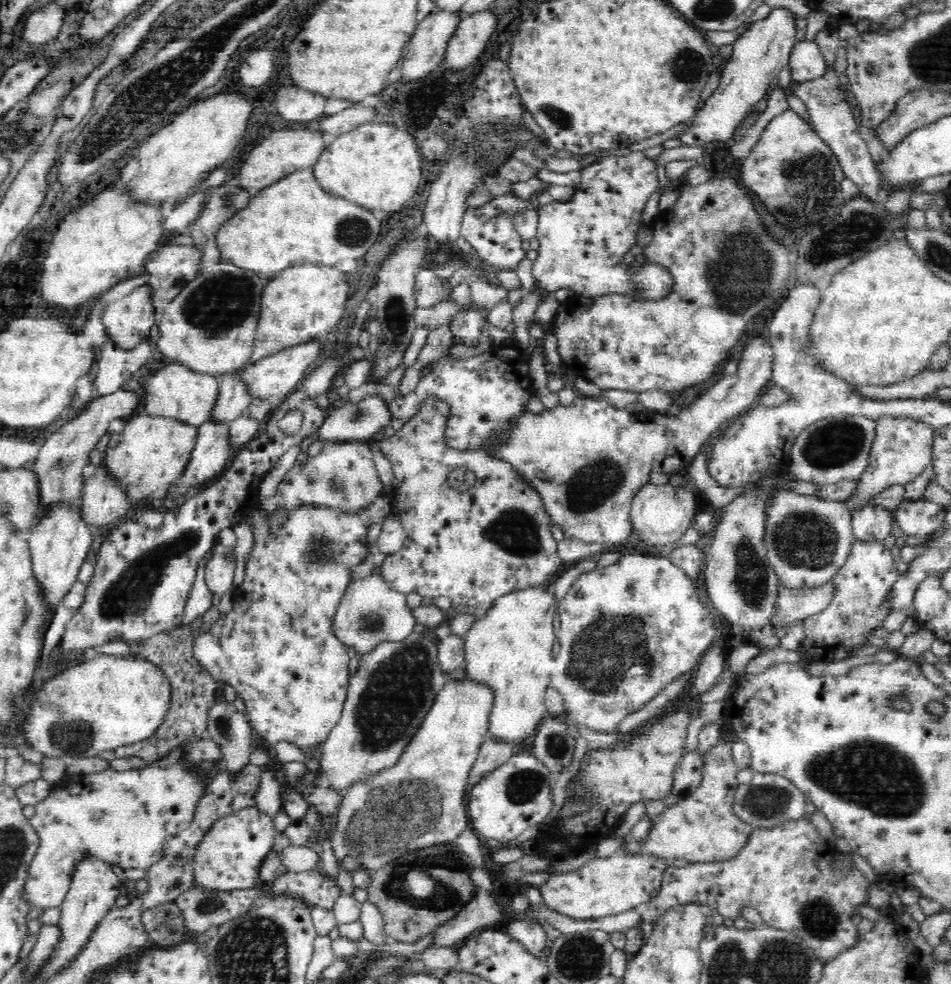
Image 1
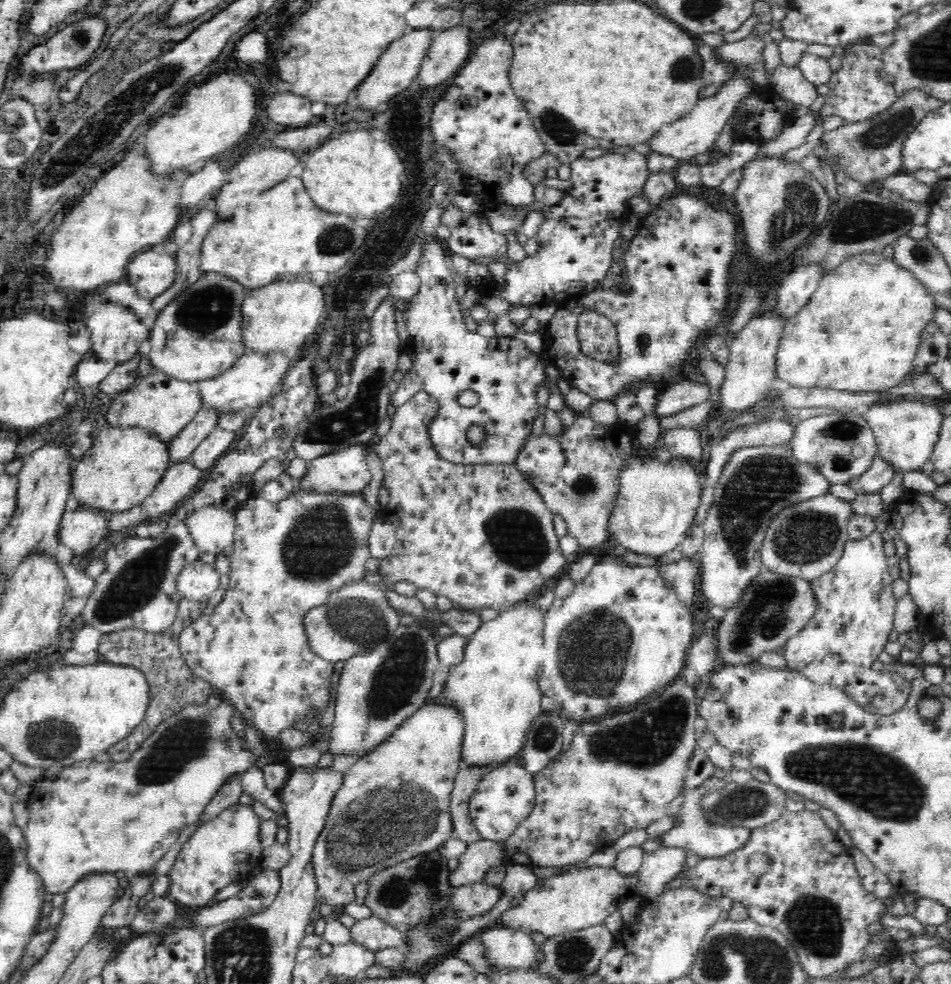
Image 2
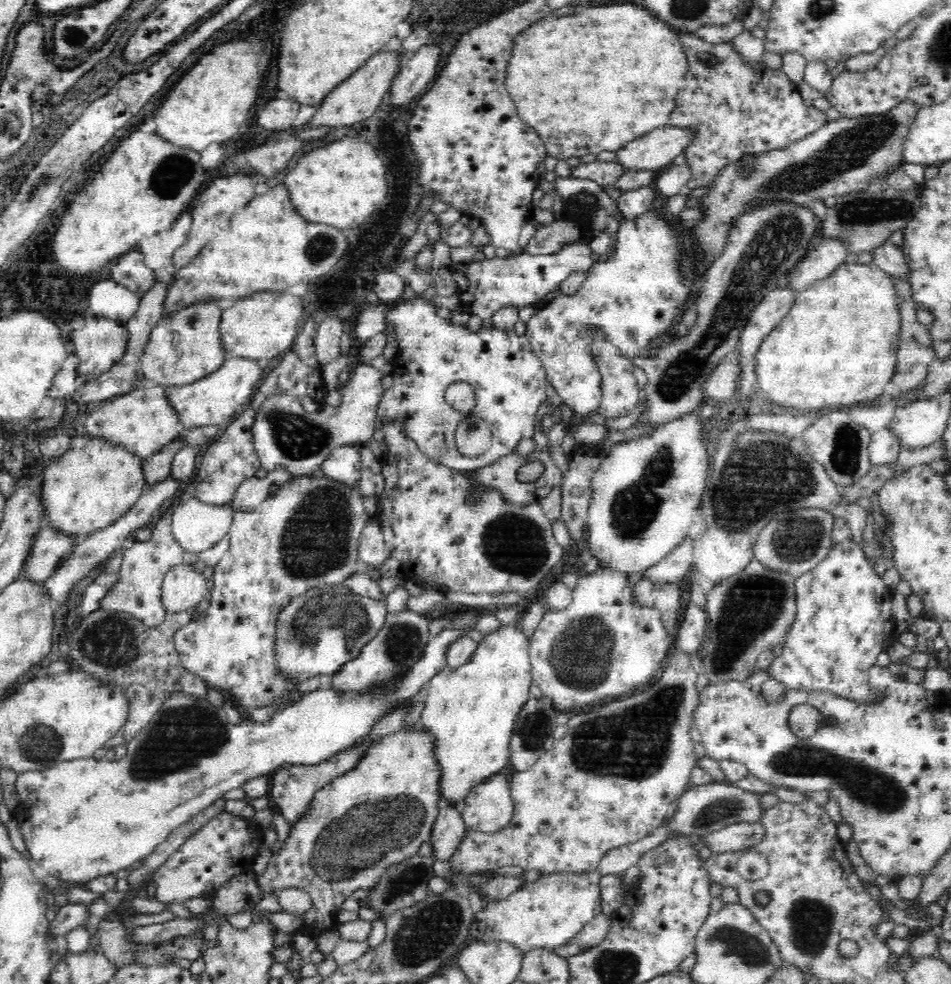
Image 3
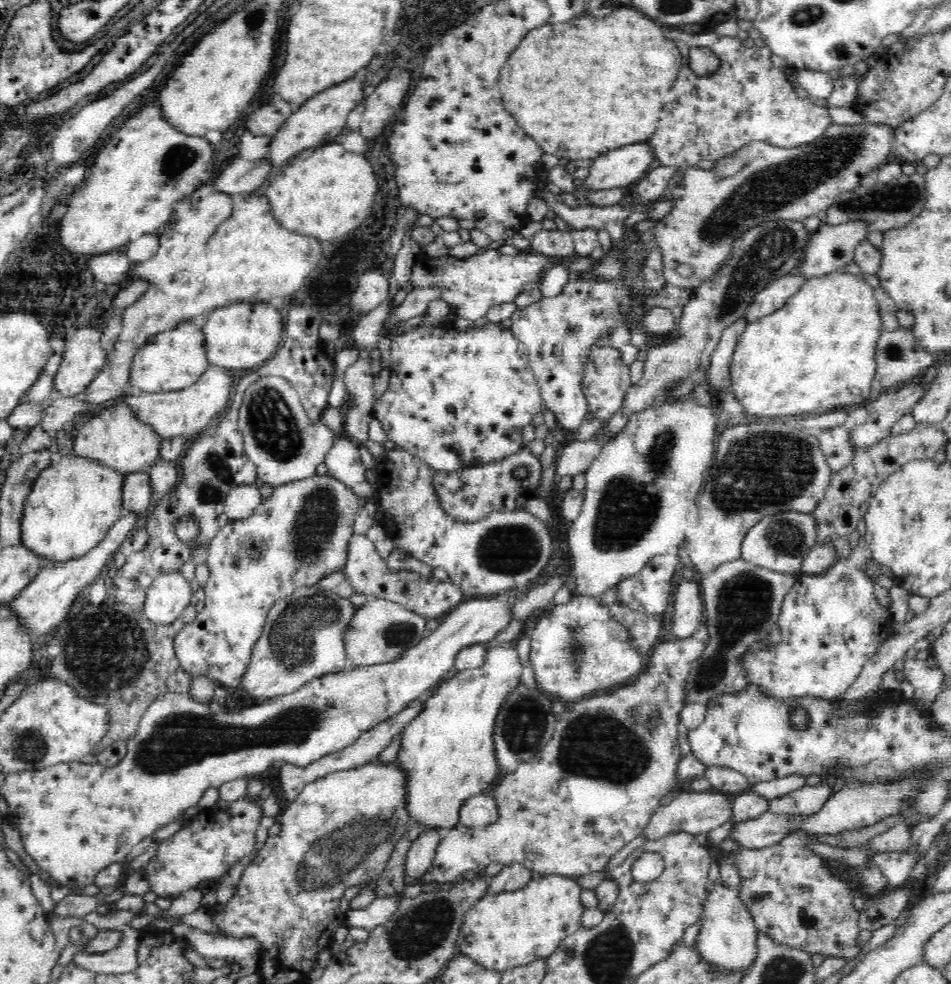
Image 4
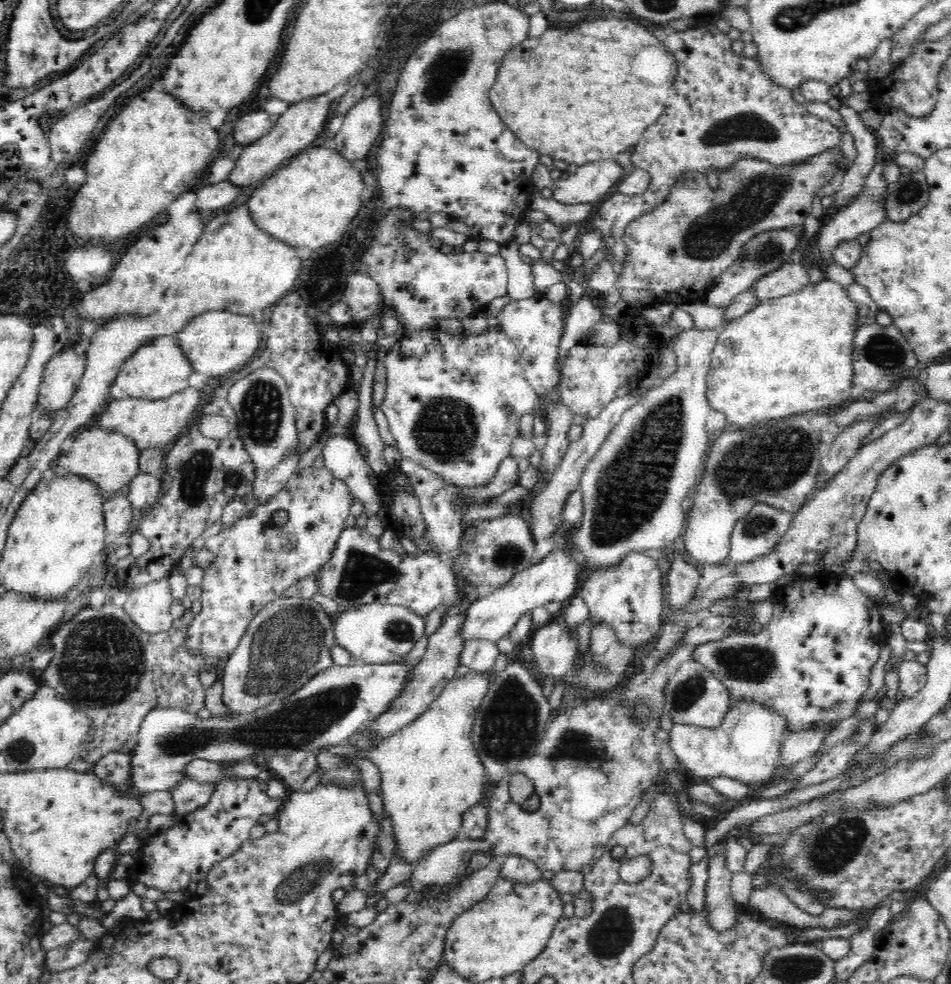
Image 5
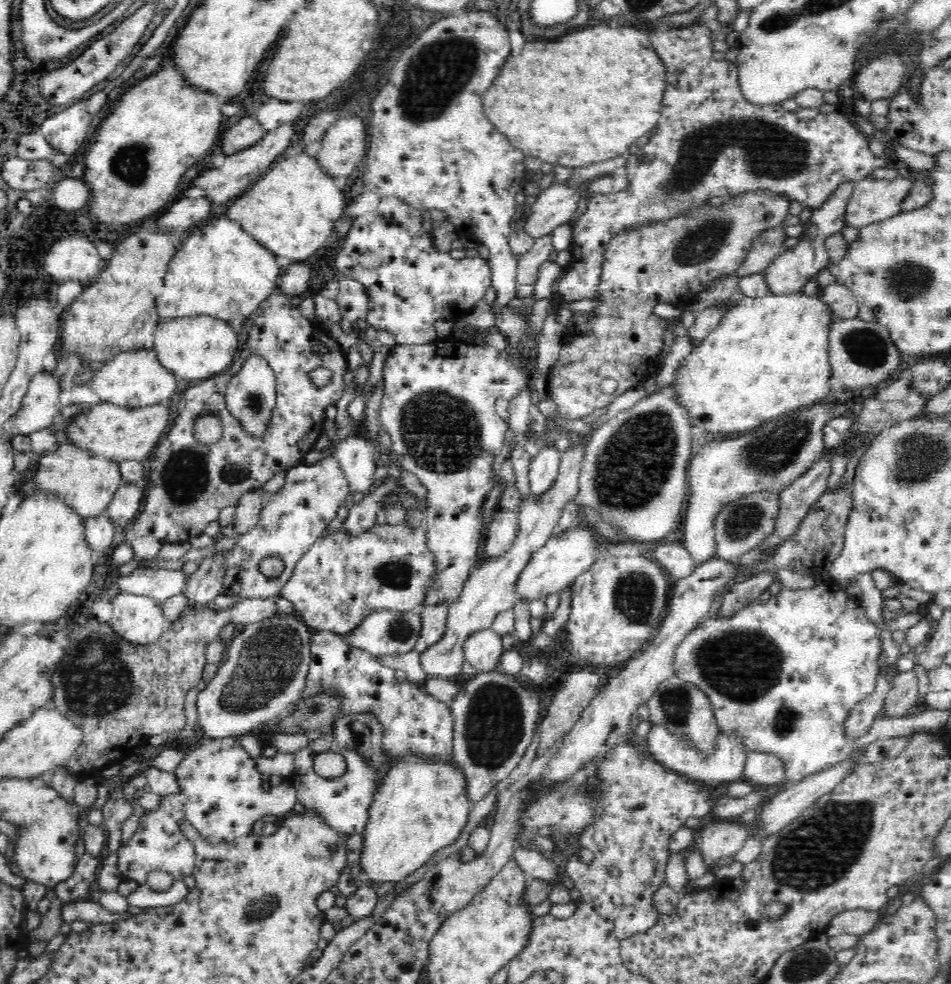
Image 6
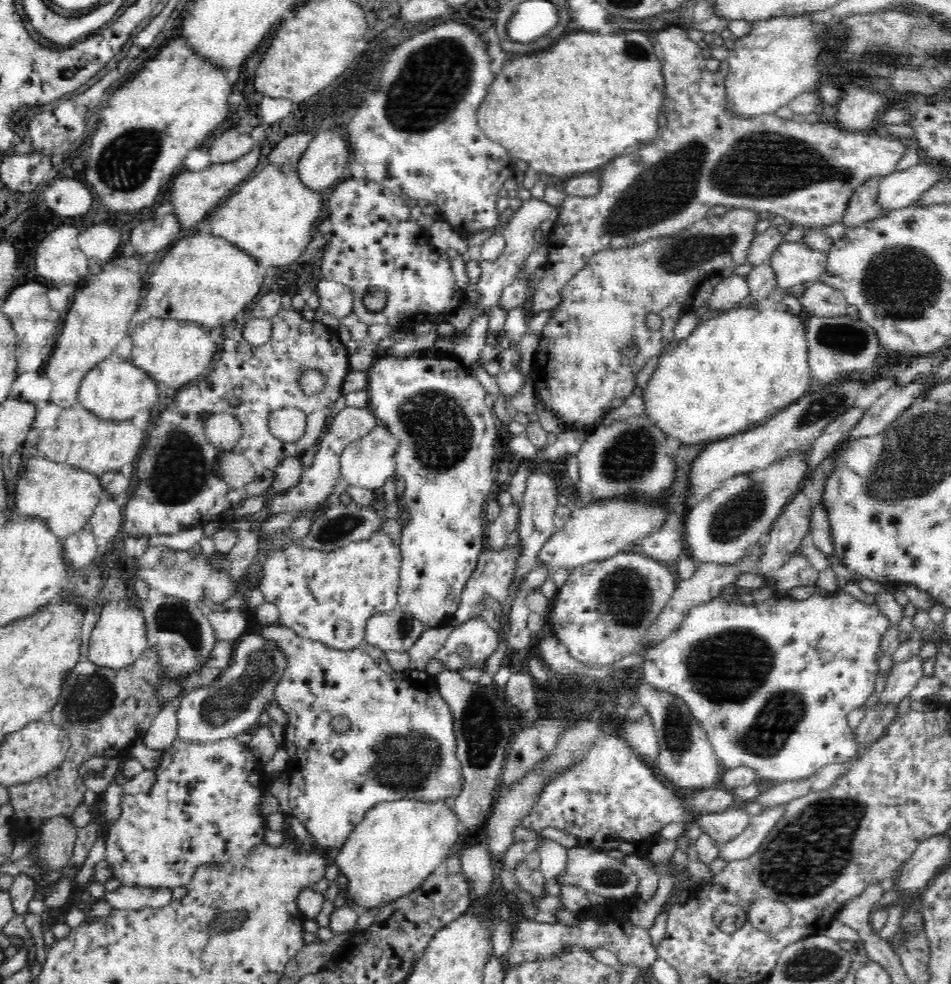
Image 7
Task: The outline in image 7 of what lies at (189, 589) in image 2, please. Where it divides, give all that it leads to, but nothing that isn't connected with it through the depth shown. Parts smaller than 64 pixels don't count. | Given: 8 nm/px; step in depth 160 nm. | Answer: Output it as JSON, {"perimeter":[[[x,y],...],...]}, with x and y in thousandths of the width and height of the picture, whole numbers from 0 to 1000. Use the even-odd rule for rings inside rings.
{"perimeter":[[[135,609],[130,612],[115,612],[104,618],[104,623],[105,628],[94,644],[90,669],[101,679],[120,683],[128,681],[143,673],[155,659],[149,625],[145,617],[136,614]]]}

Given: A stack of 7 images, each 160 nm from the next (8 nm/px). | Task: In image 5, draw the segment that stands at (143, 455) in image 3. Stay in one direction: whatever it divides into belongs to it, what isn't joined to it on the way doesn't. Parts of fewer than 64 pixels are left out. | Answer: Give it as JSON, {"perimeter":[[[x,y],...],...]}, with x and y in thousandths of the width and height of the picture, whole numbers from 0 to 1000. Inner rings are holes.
{"perimeter":[[[91,434],[78,442],[78,447],[72,457],[64,459],[59,465],[59,481],[76,483],[91,488],[104,502],[104,506],[116,508],[124,498],[132,493],[145,482],[146,458],[136,446],[126,443],[123,439],[111,439],[102,435]]]}

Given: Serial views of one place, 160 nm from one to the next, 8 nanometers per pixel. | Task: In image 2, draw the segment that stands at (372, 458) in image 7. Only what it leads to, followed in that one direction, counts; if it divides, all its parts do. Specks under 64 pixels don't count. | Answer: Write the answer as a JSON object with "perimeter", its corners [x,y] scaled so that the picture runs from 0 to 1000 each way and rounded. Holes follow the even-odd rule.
{"perimeter":[[[372,452],[331,466],[324,474],[324,484],[320,484],[312,494],[379,502],[389,488],[385,472],[386,454]]]}

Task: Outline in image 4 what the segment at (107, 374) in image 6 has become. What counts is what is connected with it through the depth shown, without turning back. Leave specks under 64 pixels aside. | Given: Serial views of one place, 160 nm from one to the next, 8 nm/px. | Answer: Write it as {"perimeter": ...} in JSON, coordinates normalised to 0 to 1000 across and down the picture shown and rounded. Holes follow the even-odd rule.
{"perimeter":[[[189,329],[183,336],[163,340],[143,357],[138,366],[136,391],[143,399],[185,398],[200,393],[217,378],[219,368],[213,358],[212,333],[201,329]]]}

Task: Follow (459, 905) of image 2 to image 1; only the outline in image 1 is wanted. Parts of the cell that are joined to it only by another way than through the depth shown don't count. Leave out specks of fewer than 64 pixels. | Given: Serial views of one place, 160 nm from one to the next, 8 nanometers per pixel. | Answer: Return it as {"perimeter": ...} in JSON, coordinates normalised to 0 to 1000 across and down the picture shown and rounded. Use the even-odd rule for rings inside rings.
{"perimeter":[[[496,881],[496,896],[501,900],[499,912],[490,923],[475,930],[473,936],[456,943],[450,962],[482,963],[496,949],[516,943],[528,933],[521,912],[522,899],[513,884]]]}

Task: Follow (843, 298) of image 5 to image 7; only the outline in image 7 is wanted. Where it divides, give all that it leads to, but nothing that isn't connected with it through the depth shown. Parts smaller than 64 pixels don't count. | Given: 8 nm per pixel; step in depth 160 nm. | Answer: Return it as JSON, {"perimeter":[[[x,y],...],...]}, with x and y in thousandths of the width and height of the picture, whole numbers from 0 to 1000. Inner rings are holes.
{"perimeter":[[[810,304],[795,306],[793,311],[779,309],[738,326],[726,341],[717,343],[702,360],[694,362],[679,392],[669,396],[676,413],[674,422],[700,446],[711,447],[719,453],[744,447],[751,449],[755,445],[791,436],[852,396],[845,335],[842,320],[831,318],[821,306]]]}

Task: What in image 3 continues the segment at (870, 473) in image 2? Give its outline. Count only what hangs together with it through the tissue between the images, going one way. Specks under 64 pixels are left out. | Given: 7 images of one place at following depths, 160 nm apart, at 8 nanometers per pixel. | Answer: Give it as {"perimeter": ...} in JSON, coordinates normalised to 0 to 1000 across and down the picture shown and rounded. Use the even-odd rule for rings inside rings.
{"perimeter":[[[936,432],[923,439],[915,442],[915,472],[925,474],[925,472],[943,472],[946,455],[948,454],[946,445],[940,441]]]}

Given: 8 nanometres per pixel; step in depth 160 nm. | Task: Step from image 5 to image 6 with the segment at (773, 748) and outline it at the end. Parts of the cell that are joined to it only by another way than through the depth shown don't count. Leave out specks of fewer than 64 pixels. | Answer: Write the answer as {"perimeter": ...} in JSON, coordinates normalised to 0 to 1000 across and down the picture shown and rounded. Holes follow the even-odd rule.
{"perimeter":[[[685,737],[679,750],[674,753],[674,759],[679,766],[696,777],[698,782],[715,787],[729,795],[749,798],[751,796],[780,794],[781,772],[784,764],[781,764],[776,759],[776,755],[773,755],[767,748],[756,746],[754,753],[755,760],[753,760],[753,764],[739,770],[739,768],[732,767],[720,752],[707,748],[696,738]]]}

